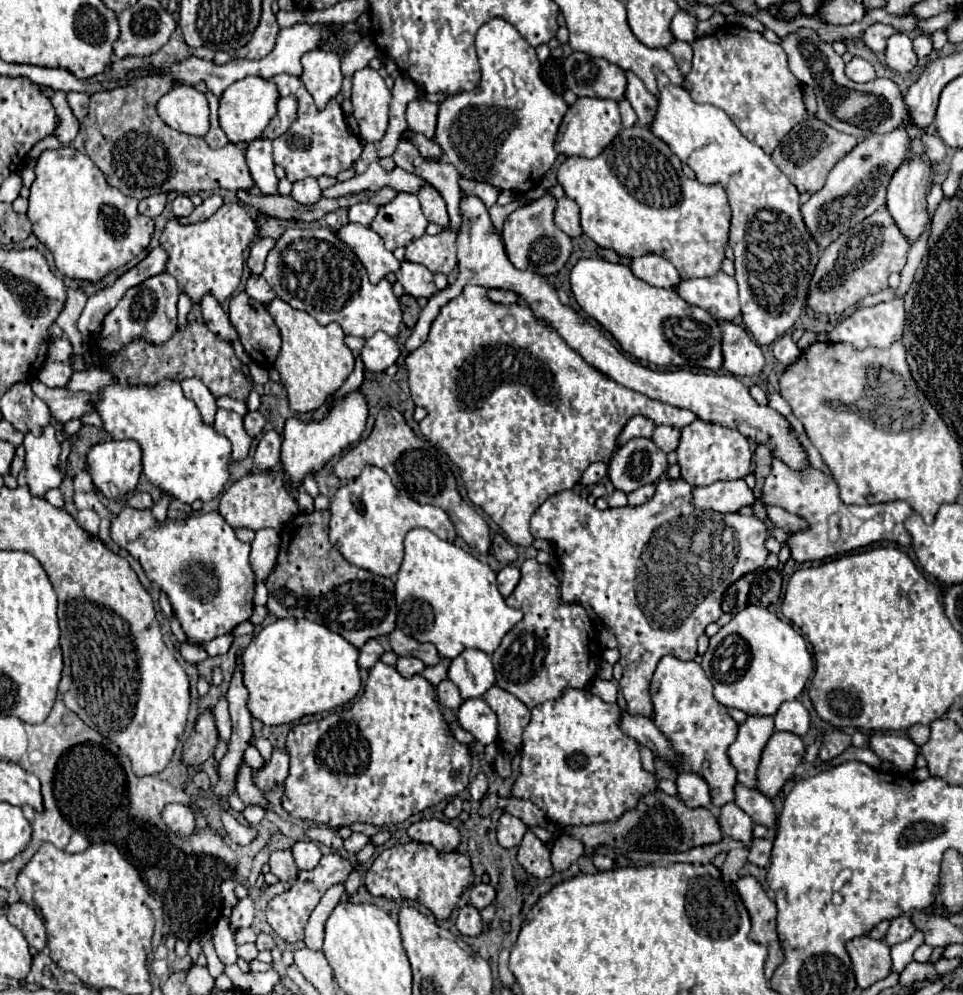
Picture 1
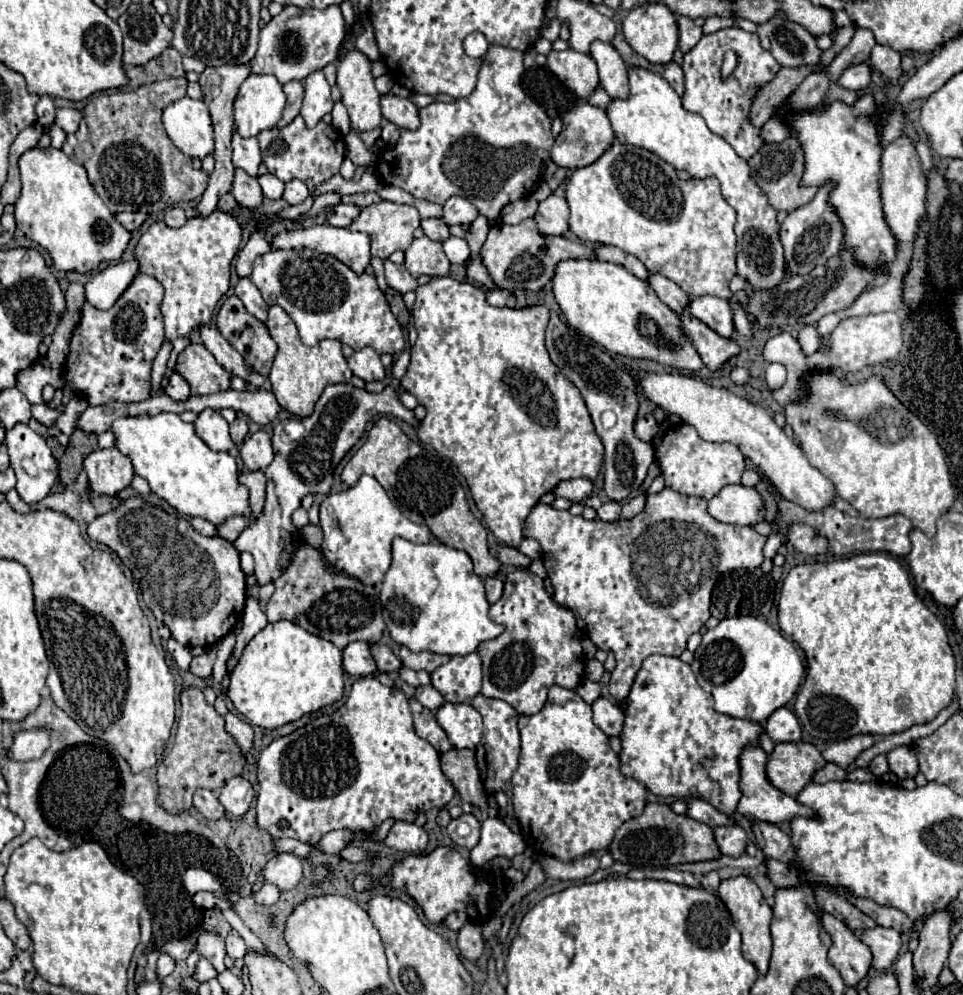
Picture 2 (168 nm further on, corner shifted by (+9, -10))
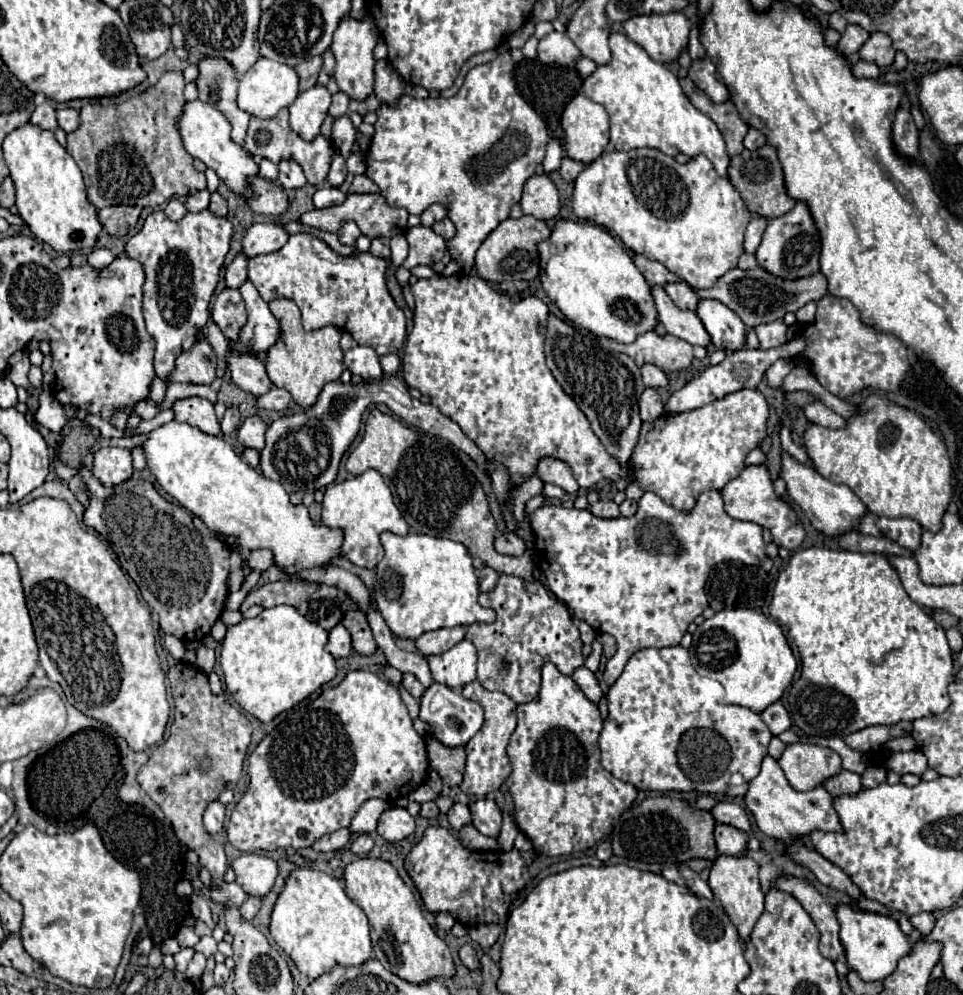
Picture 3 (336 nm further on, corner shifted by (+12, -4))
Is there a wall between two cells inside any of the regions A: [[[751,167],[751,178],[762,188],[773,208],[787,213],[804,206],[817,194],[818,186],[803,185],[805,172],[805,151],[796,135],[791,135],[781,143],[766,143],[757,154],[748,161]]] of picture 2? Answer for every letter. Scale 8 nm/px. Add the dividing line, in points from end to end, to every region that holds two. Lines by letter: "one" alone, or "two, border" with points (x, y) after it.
A: one

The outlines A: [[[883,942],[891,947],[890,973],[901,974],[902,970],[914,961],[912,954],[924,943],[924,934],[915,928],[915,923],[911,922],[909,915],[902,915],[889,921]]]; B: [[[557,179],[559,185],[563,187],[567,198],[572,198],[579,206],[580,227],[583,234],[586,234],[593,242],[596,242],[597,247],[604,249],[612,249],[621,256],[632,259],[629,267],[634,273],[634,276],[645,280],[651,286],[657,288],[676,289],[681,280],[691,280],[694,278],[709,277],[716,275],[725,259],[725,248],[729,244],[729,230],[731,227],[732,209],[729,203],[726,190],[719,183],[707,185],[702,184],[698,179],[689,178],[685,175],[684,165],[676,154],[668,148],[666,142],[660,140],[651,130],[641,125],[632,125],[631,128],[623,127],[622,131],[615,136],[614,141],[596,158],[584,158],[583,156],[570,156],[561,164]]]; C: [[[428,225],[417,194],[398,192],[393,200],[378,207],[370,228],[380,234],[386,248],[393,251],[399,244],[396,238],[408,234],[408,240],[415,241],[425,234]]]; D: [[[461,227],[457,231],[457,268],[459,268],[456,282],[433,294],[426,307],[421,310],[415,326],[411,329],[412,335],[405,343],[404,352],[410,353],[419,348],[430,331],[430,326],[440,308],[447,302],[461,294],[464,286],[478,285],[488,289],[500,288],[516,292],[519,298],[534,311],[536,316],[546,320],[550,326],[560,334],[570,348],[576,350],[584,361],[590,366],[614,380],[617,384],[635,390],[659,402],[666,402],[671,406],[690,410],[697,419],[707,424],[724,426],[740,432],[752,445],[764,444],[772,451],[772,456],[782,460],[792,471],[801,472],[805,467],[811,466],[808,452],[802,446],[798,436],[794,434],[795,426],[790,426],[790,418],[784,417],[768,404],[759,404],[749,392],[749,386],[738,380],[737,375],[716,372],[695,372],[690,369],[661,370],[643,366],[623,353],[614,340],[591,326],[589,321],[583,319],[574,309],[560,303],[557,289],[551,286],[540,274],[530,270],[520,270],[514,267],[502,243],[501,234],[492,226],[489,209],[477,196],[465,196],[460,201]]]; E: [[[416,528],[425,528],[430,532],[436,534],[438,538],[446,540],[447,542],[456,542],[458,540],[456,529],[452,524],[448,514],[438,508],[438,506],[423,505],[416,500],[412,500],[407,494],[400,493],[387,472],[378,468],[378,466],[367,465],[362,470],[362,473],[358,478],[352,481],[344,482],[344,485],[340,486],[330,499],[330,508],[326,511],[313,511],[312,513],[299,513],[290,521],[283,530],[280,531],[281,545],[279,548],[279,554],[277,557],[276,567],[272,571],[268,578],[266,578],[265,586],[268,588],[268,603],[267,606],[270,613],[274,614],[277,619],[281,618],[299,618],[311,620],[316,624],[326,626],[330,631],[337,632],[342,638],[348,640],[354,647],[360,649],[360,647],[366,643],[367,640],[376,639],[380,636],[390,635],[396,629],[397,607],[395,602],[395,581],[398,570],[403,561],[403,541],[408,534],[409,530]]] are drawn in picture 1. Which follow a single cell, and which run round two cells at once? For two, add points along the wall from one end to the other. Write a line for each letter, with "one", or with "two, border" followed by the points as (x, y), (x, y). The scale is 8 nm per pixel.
A: two, border (917, 929), (904, 941), (890, 946)
B: two, border (632, 259), (646, 253), (657, 253), (665, 257), (674, 266), (681, 279)
C: one
D: one
E: two, border (329, 510), (328, 538), (334, 548), (353, 565), (393, 578)

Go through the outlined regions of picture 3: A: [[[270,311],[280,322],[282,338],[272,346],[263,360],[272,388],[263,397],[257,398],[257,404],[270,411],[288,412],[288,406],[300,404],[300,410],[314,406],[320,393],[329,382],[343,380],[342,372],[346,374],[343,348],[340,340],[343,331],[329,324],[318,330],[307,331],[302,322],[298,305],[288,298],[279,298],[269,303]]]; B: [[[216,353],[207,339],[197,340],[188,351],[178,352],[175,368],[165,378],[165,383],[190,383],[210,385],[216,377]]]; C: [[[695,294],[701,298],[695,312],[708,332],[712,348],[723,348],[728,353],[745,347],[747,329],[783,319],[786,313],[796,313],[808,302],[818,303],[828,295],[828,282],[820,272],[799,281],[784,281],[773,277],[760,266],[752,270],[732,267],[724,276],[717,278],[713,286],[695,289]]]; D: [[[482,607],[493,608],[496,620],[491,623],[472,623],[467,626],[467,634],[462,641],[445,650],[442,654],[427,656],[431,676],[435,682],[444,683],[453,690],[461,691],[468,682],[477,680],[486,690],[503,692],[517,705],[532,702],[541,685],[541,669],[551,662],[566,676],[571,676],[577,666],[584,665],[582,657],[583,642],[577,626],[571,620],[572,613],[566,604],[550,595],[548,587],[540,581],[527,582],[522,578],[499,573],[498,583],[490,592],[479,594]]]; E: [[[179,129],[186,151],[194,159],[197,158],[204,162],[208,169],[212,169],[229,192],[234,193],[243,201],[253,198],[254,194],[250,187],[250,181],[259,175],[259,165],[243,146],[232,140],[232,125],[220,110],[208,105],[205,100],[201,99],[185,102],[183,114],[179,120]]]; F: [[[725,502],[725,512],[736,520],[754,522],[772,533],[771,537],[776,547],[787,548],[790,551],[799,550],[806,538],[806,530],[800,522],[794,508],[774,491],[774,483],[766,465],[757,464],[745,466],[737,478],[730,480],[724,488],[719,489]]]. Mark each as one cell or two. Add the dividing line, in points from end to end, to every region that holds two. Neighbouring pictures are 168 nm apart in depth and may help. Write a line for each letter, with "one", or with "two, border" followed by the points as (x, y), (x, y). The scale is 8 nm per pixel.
A: two, border (273, 386), (285, 389), (292, 397), (294, 405)
B: one
C: two, border (701, 299), (714, 298), (721, 301), (740, 318), (747, 328)
D: two, border (465, 638), (475, 647), (477, 678)
E: one
F: one

